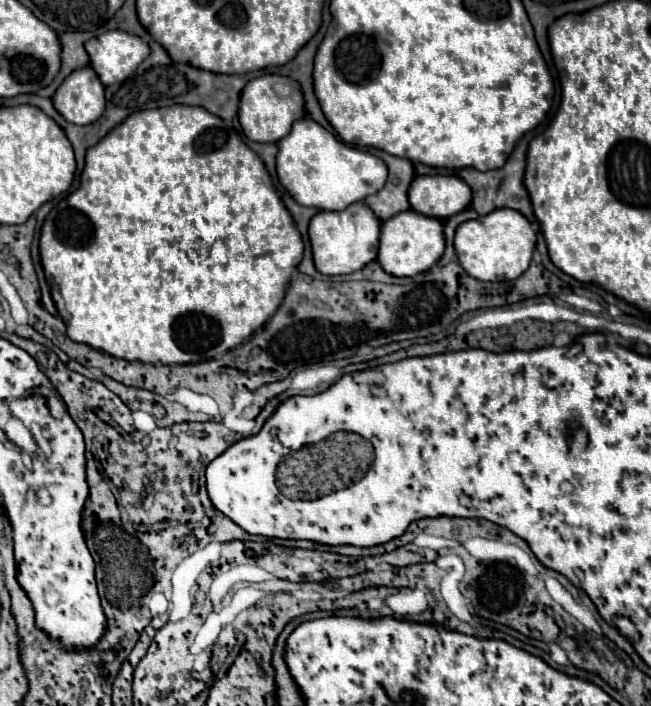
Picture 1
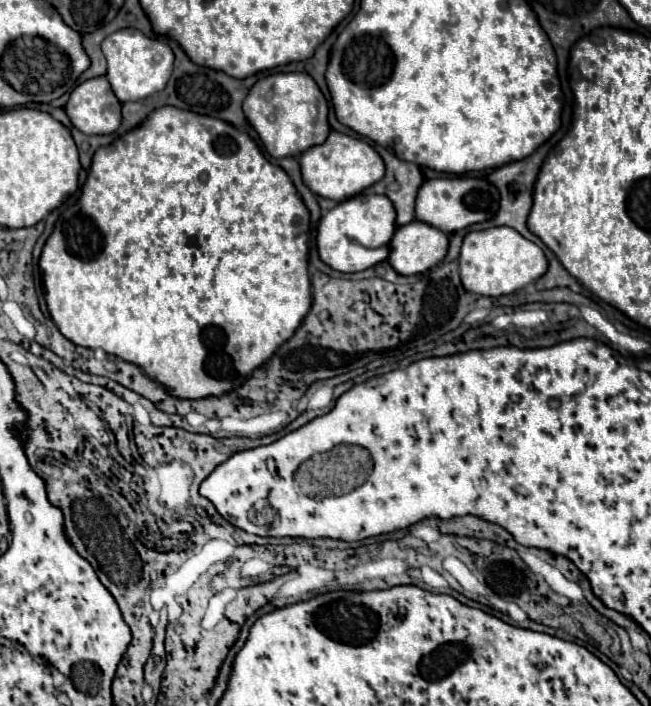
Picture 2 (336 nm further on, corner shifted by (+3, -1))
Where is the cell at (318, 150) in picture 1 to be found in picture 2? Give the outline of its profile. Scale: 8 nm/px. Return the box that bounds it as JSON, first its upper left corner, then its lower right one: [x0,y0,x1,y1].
[300,130,384,200]

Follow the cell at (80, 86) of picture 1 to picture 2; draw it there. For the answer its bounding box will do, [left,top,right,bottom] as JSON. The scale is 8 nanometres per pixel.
[66,76,122,134]

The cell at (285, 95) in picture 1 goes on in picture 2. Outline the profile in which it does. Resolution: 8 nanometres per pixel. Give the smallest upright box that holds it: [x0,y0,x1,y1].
[242,72,330,158]

